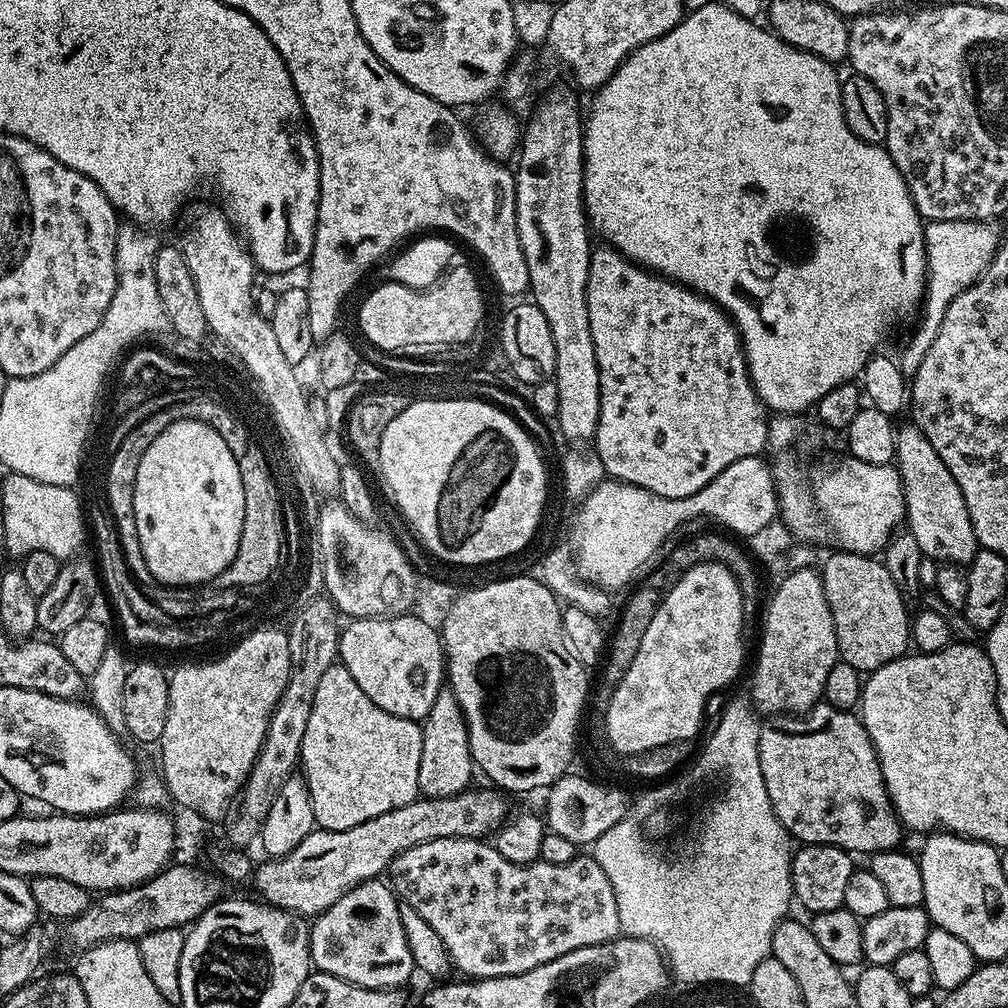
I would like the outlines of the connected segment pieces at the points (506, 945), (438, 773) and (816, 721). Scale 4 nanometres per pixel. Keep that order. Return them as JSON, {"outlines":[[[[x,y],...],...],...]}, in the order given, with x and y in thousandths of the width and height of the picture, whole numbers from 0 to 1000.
{"outlines":[[[[451,829],[428,833],[419,840],[397,846],[389,852],[383,865],[389,868],[387,880],[394,890],[415,903],[415,908],[427,915],[427,923],[438,931],[438,938],[442,938],[449,961],[453,965],[461,964],[461,969],[481,972],[522,966],[522,962],[558,950],[558,946],[565,946],[565,942],[603,937],[616,928],[609,879],[605,879],[605,871],[601,871],[590,851],[578,849],[558,859],[537,852],[528,857],[511,857],[498,851],[491,836]]],[[[438,682],[435,692],[431,692],[431,700],[427,700],[427,708],[419,715],[419,756],[415,760],[417,790],[426,794],[452,790],[467,779],[464,777],[468,774],[468,766],[470,759],[460,709],[448,684]]],[[[814,696],[801,706],[759,713],[754,720],[754,759],[766,807],[787,834],[795,838],[826,837],[842,847],[884,845],[894,840],[893,812],[877,779],[867,736],[848,705]]]]}

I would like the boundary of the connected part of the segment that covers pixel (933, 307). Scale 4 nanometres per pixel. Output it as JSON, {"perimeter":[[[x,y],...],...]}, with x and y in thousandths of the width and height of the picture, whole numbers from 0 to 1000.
{"perimeter":[[[926,218],[918,225],[921,257],[921,281],[917,283],[915,299],[918,334],[929,332],[942,300],[965,282],[986,256],[994,235],[984,225],[983,221],[974,218]]]}

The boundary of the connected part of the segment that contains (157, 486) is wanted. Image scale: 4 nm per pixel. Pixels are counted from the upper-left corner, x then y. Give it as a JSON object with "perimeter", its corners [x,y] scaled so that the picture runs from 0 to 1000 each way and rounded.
{"perimeter":[[[179,417],[166,421],[161,431],[157,431],[157,435],[153,435],[153,438],[149,438],[149,442],[141,450],[141,458],[137,458],[137,474],[133,478],[133,518],[137,522],[137,538],[152,576],[160,581],[195,581],[194,579],[202,579],[205,575],[206,578],[213,576],[215,571],[230,563],[236,550],[243,502],[244,490],[240,490],[238,457],[228,448],[214,424],[207,419],[196,417]]]}

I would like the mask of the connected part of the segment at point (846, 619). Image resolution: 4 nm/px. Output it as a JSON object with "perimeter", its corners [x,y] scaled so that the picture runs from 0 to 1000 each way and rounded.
{"perimeter":[[[836,546],[826,549],[813,572],[827,613],[831,651],[853,668],[863,669],[902,646],[903,607],[876,555]]]}

